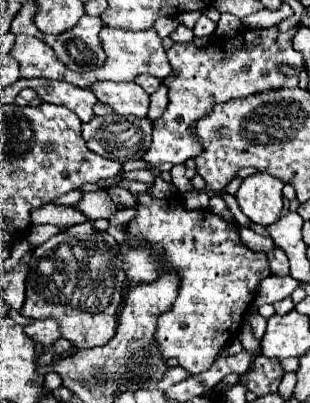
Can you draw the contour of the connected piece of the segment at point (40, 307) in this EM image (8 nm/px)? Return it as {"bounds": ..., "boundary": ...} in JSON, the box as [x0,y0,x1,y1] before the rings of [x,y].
{"bounds":[21,222,123,350],"boundary":[[[83,222],[59,232],[33,250],[21,314],[35,320],[53,318],[61,328],[61,338],[69,340],[77,350],[105,346],[115,336],[123,288],[121,244],[111,234],[95,230],[91,222]]]}

